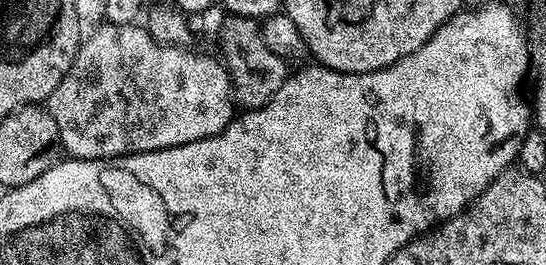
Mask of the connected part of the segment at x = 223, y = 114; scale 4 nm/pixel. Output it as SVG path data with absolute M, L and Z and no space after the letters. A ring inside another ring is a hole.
M105 22L97 25L94 32L85 37L78 46L78 53L60 86L52 90L50 97L45 100L45 107L56 120L56 130L58 131L57 143L62 146L67 157L75 160L115 160L118 156L135 156L141 152L151 152L152 150L164 150L165 148L175 148L184 146L188 142L200 142L200 138L212 138L220 134L234 119L236 115L236 101L230 83L230 76L226 72L226 66L221 59L210 56L197 56L186 46L177 44L160 44L151 38L150 33L146 31L141 23L132 24L107 24Z

